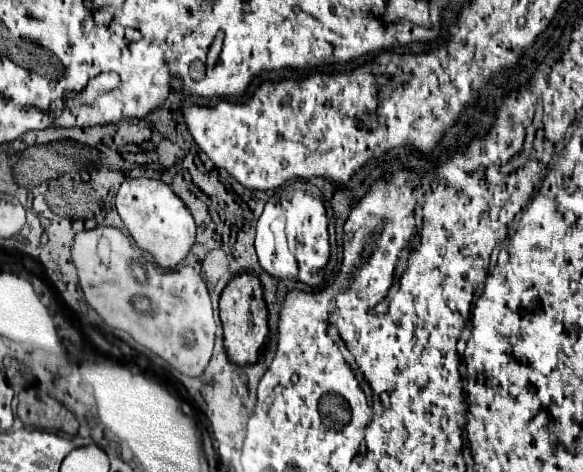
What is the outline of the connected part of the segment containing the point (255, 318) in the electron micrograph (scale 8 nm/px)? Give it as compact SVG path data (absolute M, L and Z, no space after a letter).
M242 272L234 276L220 294L220 320L224 328L224 346L230 362L254 364L268 342L268 310L262 294L262 284L254 274Z

